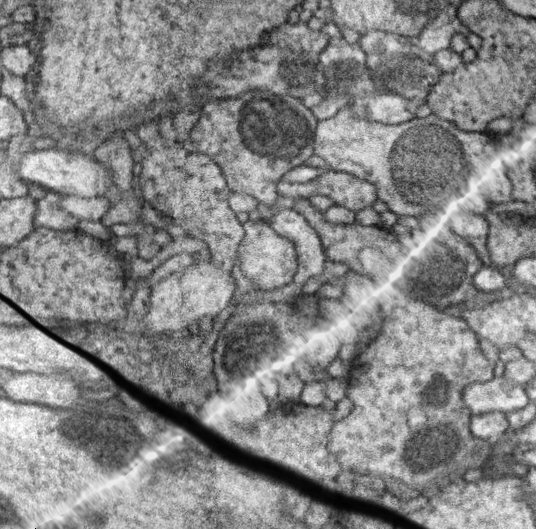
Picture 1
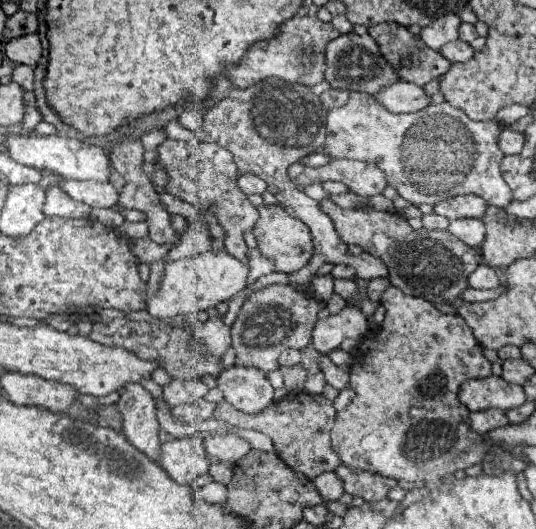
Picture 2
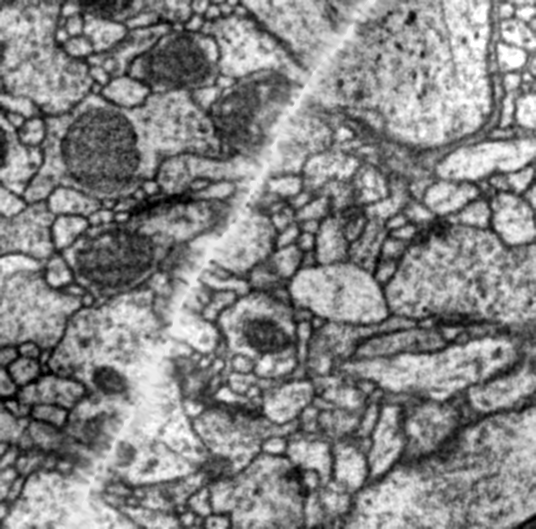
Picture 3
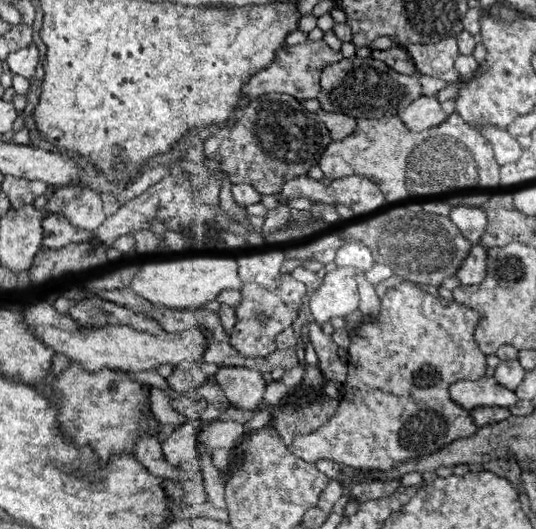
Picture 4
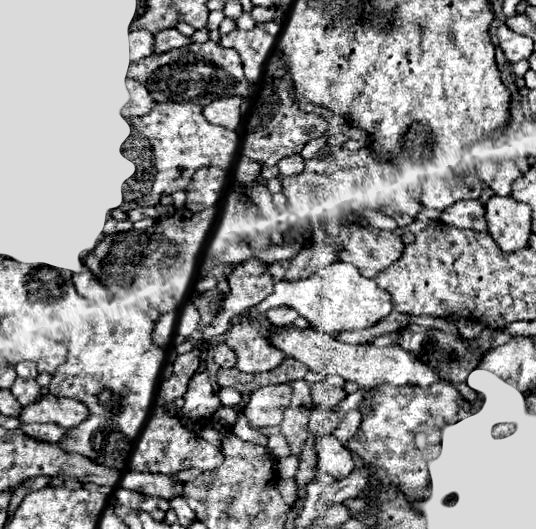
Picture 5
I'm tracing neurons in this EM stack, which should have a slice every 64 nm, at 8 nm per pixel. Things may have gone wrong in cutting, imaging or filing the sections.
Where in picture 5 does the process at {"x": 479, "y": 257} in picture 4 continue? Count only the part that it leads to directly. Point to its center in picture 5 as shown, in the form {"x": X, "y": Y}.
{"x": 83, "y": 281}

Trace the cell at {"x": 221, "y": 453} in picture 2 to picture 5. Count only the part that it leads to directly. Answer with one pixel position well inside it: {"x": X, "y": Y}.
{"x": 279, "y": 448}

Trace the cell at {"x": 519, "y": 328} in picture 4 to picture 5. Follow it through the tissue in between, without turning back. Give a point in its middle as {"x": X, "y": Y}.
{"x": 28, "y": 296}

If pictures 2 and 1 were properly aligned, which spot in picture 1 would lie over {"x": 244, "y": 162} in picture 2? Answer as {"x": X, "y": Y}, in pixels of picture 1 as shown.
{"x": 232, "y": 176}

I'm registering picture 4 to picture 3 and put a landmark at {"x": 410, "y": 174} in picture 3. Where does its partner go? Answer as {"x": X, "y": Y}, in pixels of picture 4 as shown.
{"x": 126, "y": 184}

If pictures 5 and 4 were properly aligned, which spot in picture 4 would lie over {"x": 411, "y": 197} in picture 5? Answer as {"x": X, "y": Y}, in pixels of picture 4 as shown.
{"x": 108, "y": 218}

